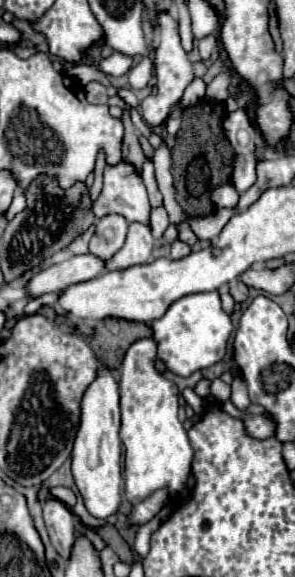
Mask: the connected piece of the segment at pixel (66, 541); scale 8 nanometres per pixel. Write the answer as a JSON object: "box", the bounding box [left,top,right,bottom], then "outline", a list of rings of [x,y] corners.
{"box":[44,499,74,561],"outline":[[[48,499],[44,503],[44,521],[46,521],[46,529],[48,529],[54,549],[62,555],[62,559],[68,561],[72,555],[72,545],[74,545],[72,511],[64,503],[60,503],[56,499]]]}

